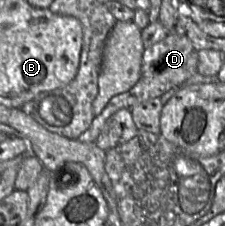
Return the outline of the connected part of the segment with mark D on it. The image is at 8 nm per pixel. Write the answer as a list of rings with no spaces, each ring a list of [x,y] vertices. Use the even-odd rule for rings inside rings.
[[[167,33],[159,42],[145,48],[142,56],[141,75],[137,83],[129,90],[113,96],[102,112],[93,118],[90,127],[77,139],[81,142],[95,142],[106,120],[119,109],[132,107],[160,97],[162,94],[180,85],[197,72],[198,50],[196,50],[185,34]]]

